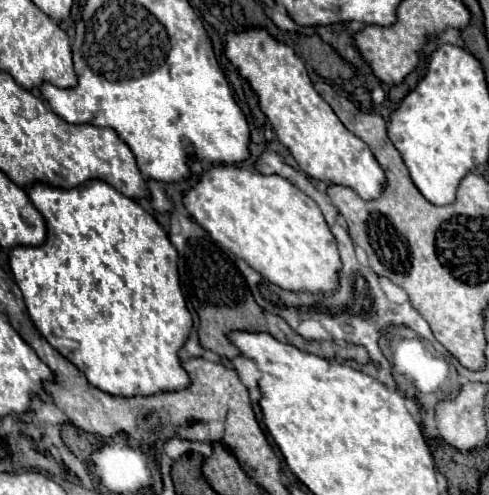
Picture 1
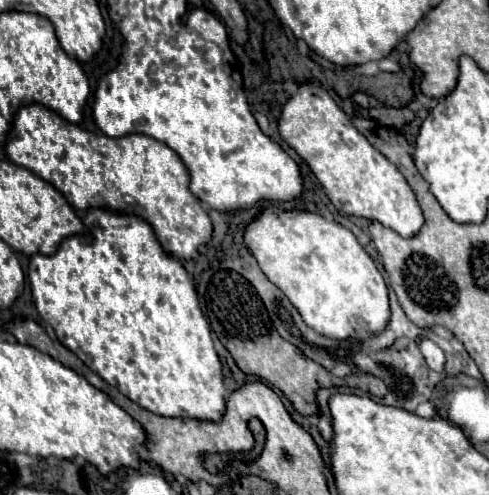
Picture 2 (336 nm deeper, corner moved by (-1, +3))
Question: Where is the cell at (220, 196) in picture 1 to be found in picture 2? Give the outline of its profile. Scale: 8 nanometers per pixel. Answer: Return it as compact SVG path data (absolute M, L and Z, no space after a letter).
M265 208L265 212L247 226L245 244L257 258L263 274L291 300L305 324L317 334L333 340L367 340L381 334L389 324L389 288L371 256L341 224L327 222L315 212L283 212L279 208Z

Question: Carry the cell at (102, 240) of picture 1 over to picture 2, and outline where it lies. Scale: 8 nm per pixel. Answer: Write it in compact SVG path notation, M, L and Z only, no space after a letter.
M91 208L83 222L87 234L65 238L51 256L31 256L27 276L41 319L55 330L63 346L141 408L161 416L219 422L227 400L223 366L199 308L197 292L181 262L165 254L151 226L137 216Z

